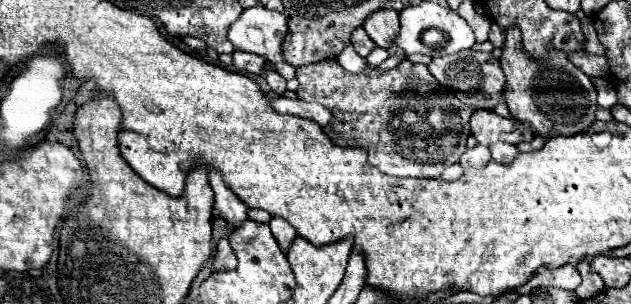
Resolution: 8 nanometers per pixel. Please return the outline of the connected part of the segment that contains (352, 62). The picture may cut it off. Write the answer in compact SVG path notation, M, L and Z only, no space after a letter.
M348 45L348 47L344 47L344 51L338 55L338 63L346 69L346 71L350 71L350 73L362 73L362 71L366 71L366 69L370 69L370 65L368 65L368 61L364 59L364 57L360 57L356 51L354 51L354 47L352 45Z

